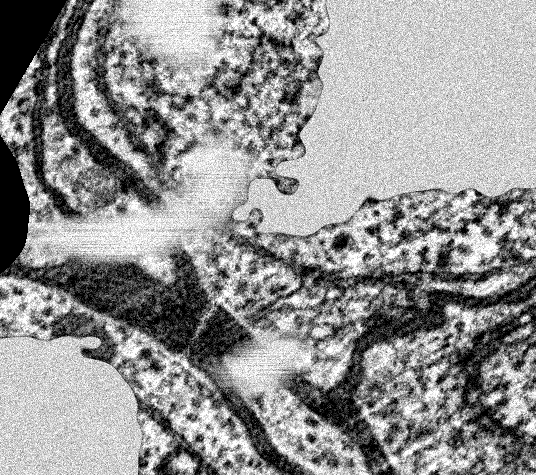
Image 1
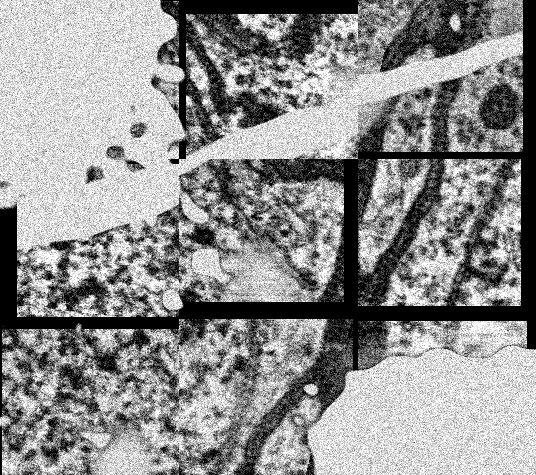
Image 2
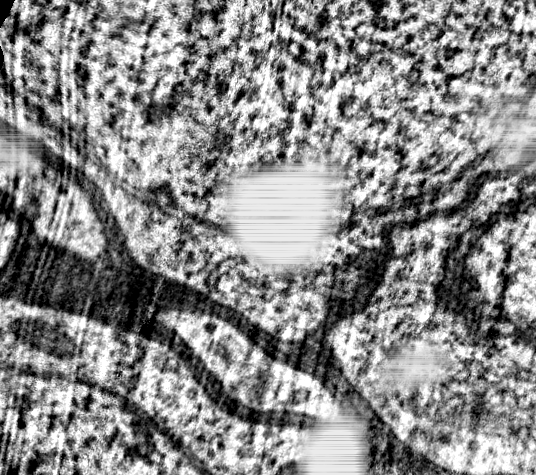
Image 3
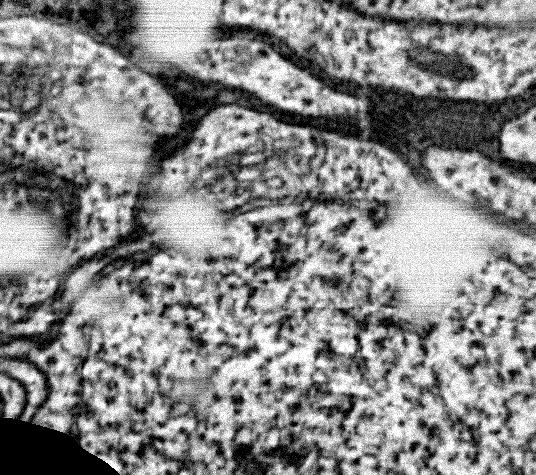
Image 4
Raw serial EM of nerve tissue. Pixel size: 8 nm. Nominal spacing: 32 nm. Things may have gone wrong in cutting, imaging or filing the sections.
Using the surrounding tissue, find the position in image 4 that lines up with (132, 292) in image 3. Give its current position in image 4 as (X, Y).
(383, 123)

